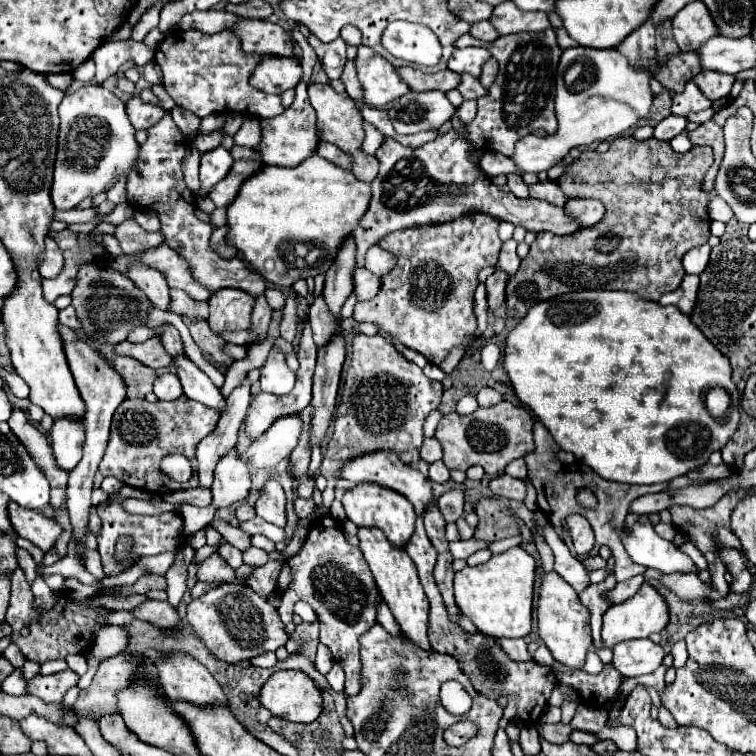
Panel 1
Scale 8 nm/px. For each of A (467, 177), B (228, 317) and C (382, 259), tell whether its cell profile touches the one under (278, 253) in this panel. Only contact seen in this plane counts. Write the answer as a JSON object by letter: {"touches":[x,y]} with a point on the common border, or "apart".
{"A":{"touches":[365,210]},"B":"apart","C":"apart"}

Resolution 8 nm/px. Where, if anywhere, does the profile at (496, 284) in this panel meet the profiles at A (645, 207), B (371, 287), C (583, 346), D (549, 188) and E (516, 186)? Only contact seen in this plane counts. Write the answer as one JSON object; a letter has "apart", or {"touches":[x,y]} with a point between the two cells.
{"A":{"touches":[505,288]},"B":"apart","C":"apart","D":"apart","E":"apart"}

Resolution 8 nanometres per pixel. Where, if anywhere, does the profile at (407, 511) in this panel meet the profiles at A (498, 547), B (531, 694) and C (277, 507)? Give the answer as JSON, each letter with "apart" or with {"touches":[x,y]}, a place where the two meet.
{"A":"apart","B":{"touches":[413,531]},"C":"apart"}

